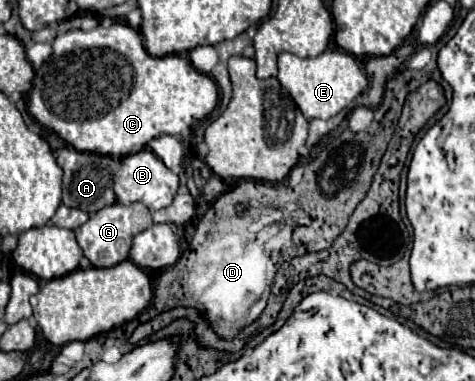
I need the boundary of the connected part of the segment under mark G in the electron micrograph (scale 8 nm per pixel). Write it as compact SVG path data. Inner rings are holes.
M113 203L111 207L97 211L93 217L89 217L87 223L83 223L79 229L75 229L75 237L93 267L113 267L121 261L129 259L129 251L133 247L133 235L149 229L151 225L153 225L151 213L145 205Z

